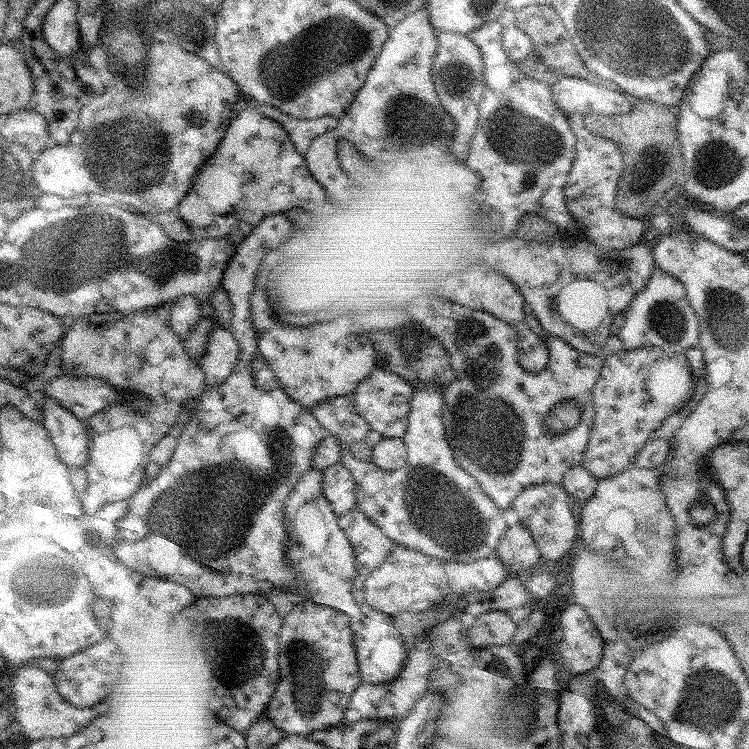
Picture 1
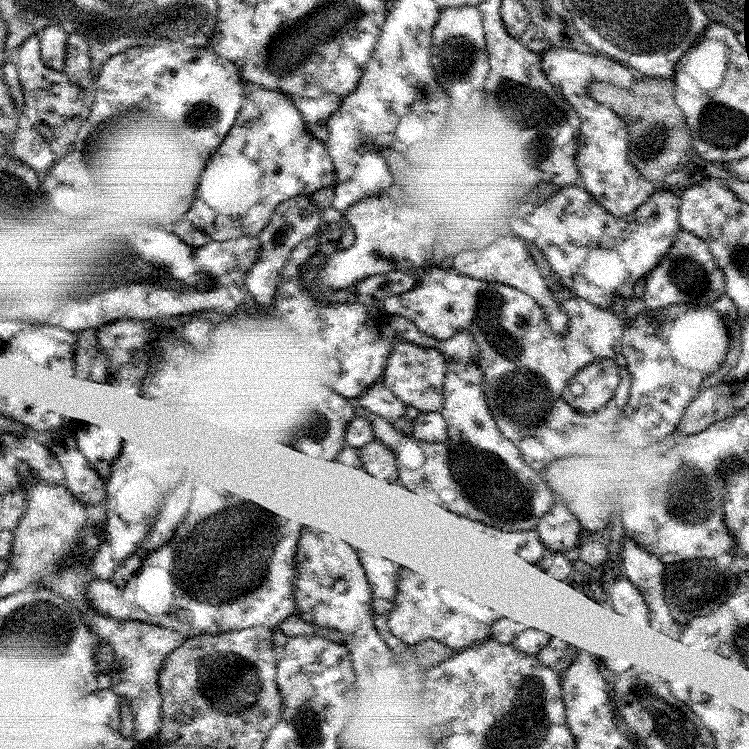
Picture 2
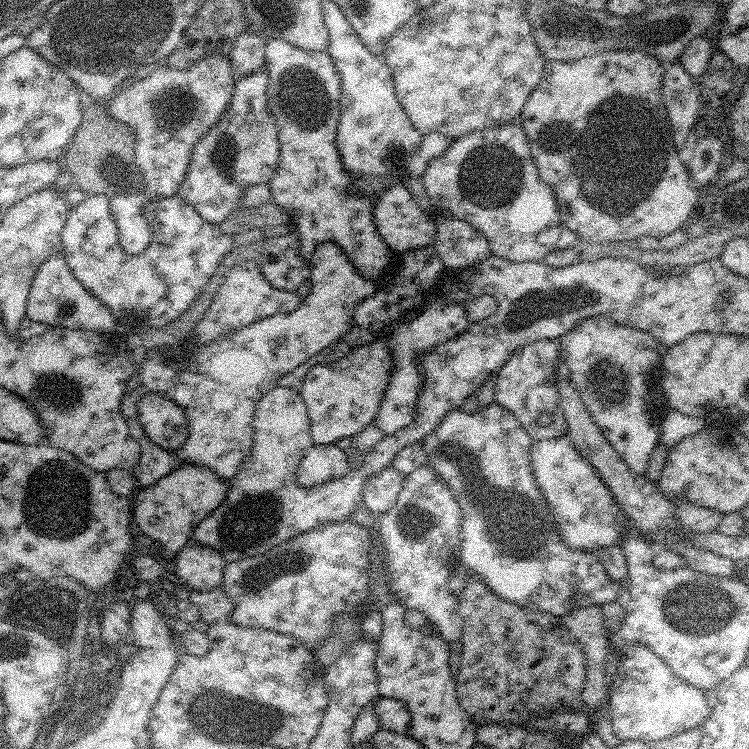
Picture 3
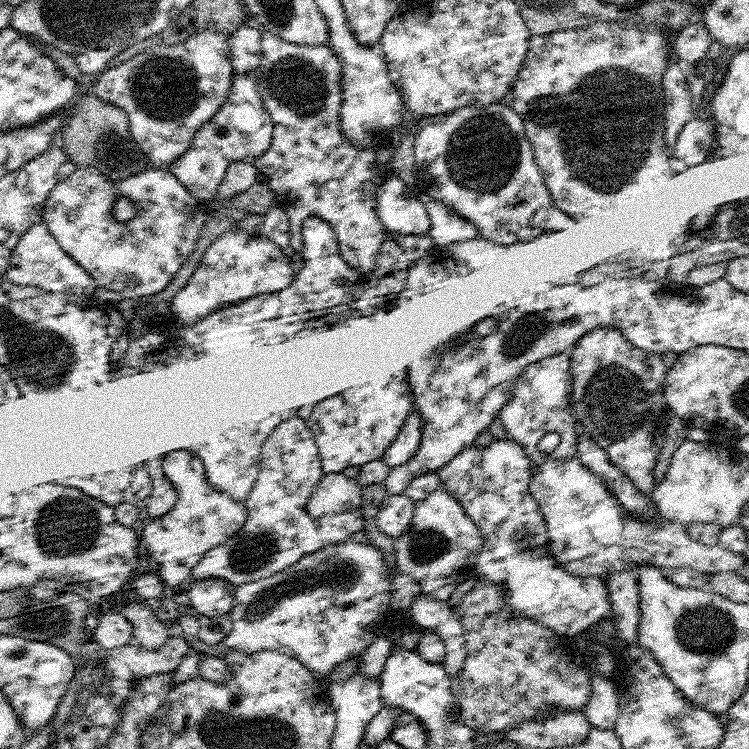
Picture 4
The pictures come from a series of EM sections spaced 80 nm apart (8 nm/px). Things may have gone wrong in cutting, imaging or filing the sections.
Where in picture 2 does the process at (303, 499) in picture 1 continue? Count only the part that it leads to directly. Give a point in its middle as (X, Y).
(333, 591)

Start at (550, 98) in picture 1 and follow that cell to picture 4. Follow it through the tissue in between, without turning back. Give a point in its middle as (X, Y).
(240, 134)

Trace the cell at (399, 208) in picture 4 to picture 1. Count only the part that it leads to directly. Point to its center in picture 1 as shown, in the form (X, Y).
(396, 121)

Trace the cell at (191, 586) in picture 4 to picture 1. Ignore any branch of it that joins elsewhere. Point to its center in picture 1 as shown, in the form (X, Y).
(518, 551)

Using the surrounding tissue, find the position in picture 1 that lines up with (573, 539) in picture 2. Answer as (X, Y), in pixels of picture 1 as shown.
(533, 569)

